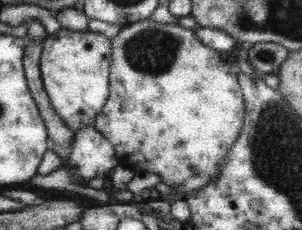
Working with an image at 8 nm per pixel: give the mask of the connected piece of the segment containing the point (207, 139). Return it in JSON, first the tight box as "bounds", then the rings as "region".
{"bounds":[92,18,243,199],"region":[[[150,18],[122,26],[113,38],[113,99],[92,125],[115,149],[119,166],[136,175],[157,173],[175,190],[176,199],[199,190],[220,174],[243,131],[243,99],[237,77],[215,48],[205,44],[194,30]]]}

